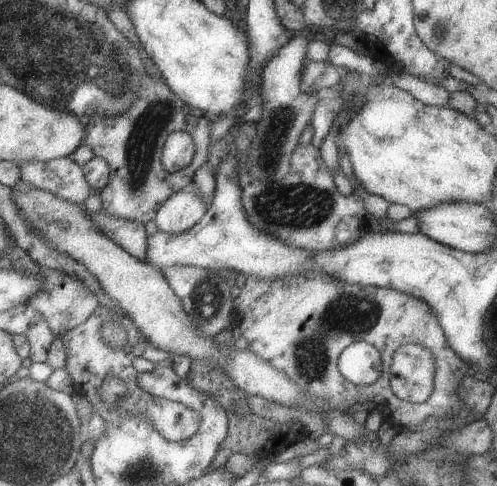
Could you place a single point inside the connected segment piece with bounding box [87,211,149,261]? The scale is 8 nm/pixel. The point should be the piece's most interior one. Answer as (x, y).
(132, 236)

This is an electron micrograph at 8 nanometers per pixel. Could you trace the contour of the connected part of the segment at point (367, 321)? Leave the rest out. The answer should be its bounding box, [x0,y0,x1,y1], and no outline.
[234,268,473,431]

